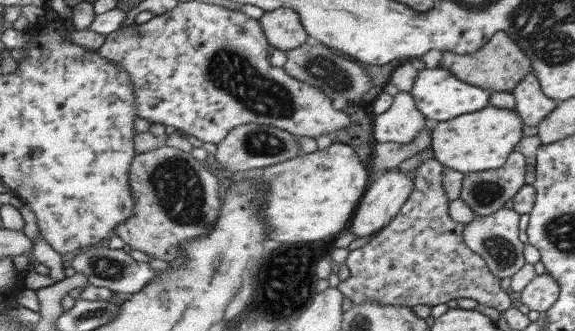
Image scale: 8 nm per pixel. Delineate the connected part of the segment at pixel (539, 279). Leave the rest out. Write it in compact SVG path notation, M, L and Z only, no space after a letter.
M548 274L537 275L519 293L518 303L530 311L546 311L557 299L559 287Z

